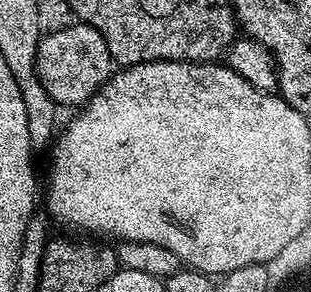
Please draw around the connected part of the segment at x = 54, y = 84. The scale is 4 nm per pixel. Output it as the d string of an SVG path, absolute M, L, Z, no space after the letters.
M76 21L74 25L67 24L62 34L46 40L35 61L41 84L45 84L45 92L59 108L86 107L87 101L105 85L113 73L113 59L101 32L85 22Z

